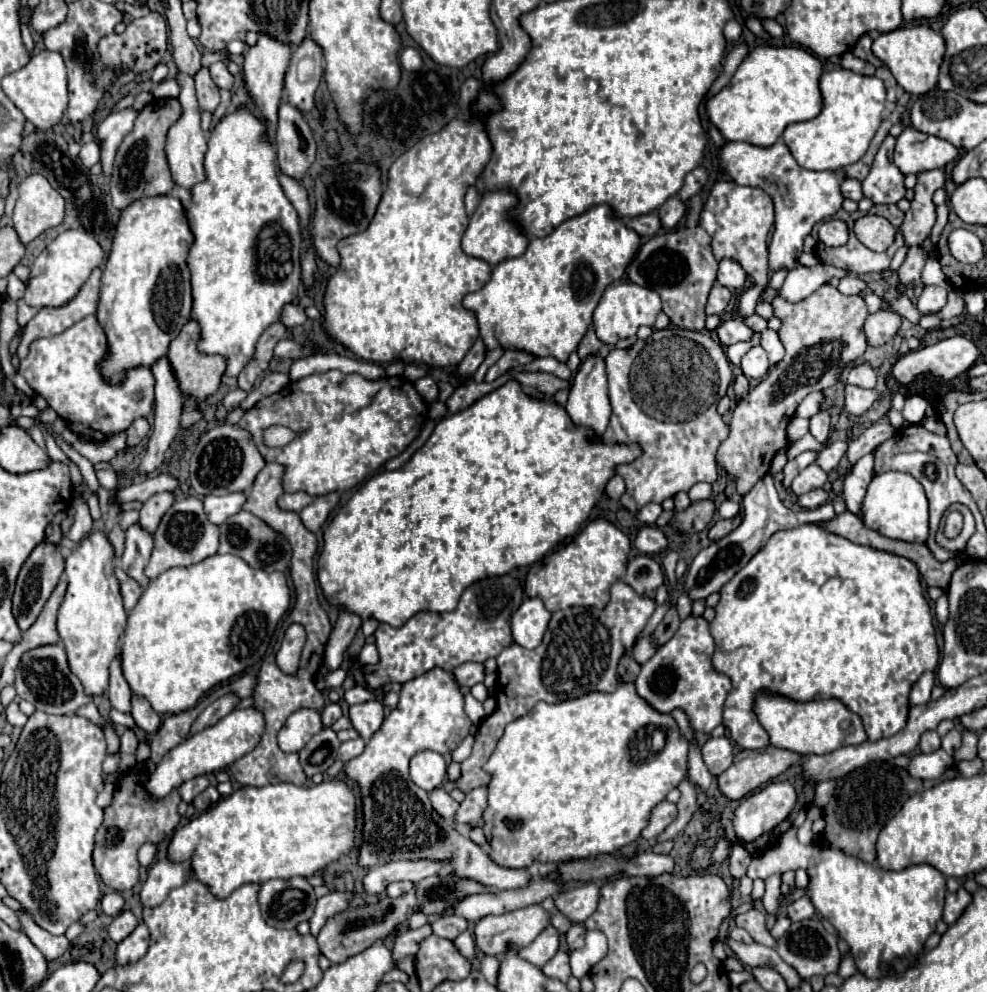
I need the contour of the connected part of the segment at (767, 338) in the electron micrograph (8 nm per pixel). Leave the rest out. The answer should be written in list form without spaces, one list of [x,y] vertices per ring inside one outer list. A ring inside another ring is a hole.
[[[764,331],[760,345],[762,345],[764,351],[768,353],[770,365],[776,365],[776,363],[784,357],[784,347],[782,347],[782,343],[780,343],[776,331]]]

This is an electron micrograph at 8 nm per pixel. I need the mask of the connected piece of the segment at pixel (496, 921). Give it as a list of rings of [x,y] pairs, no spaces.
[[[528,905],[500,917],[488,915],[476,923],[476,947],[484,955],[502,955],[510,947],[522,949],[530,945],[536,935],[548,925],[548,913],[542,905]]]

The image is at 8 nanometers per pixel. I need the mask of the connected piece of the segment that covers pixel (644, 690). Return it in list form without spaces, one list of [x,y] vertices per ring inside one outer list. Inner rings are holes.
[[[690,615],[680,623],[674,637],[660,645],[658,651],[640,665],[640,673],[634,679],[636,693],[658,713],[682,709],[696,733],[710,733],[722,723],[722,705],[732,687],[726,675],[714,671],[712,655],[714,639],[708,631],[708,623],[702,617]]]

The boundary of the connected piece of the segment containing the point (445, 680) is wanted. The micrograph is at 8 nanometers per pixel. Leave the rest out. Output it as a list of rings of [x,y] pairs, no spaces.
[[[432,669],[416,679],[402,683],[398,707],[384,719],[382,727],[366,743],[362,755],[350,759],[344,765],[346,777],[358,783],[362,797],[362,845],[358,853],[358,863],[362,867],[386,865],[390,861],[442,861],[452,865],[454,875],[460,879],[472,879],[486,889],[518,889],[530,879],[526,869],[506,869],[496,865],[480,845],[476,845],[468,835],[460,833],[452,823],[436,813],[430,805],[428,793],[414,785],[408,775],[410,759],[424,751],[446,753],[454,751],[462,739],[470,733],[472,721],[464,713],[462,693],[450,673],[444,669]]]

